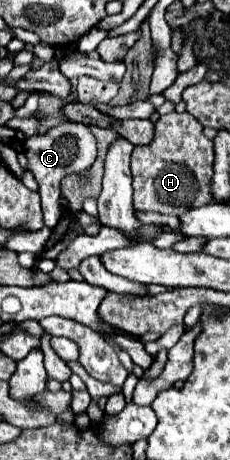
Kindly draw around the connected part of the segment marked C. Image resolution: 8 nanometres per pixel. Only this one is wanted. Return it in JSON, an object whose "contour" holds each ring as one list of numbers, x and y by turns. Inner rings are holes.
{"contour":[[63,121,57,127,51,127,45,135,31,135,23,141,25,155,27,155,27,167,35,175,39,183,39,195,41,195,41,207,43,207,43,219,47,227,55,227,61,217,61,205,59,205,59,183,69,173,83,173,87,171,95,157,97,157,97,139,83,123]]}

